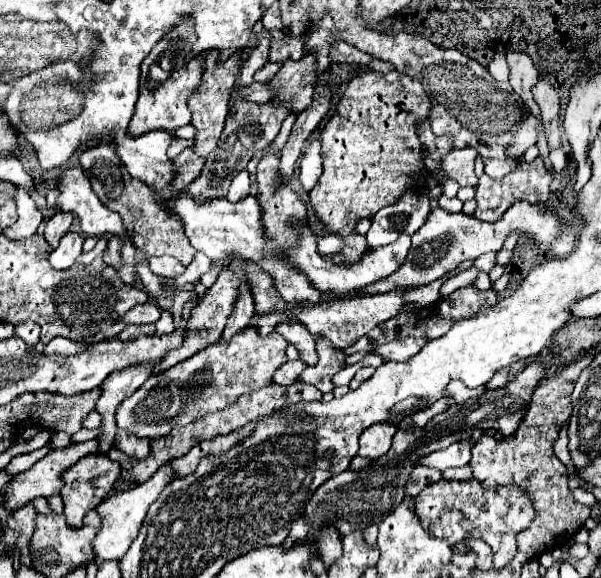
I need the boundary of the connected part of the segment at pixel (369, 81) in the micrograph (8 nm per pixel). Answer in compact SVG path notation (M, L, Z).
M364 72L356 76L340 100L336 114L328 120L322 132L322 162L324 172L310 192L310 204L316 210L318 220L326 226L328 234L336 234L344 240L340 254L342 262L354 264L370 250L366 238L356 234L354 228L362 218L374 218L374 214L398 202L410 188L418 188L424 178L456 180L462 187L476 188L478 178L474 172L476 149L465 147L453 150L442 160L440 172L428 172L424 166L422 146L416 128L430 114L430 98L422 90L416 78L394 72Z

